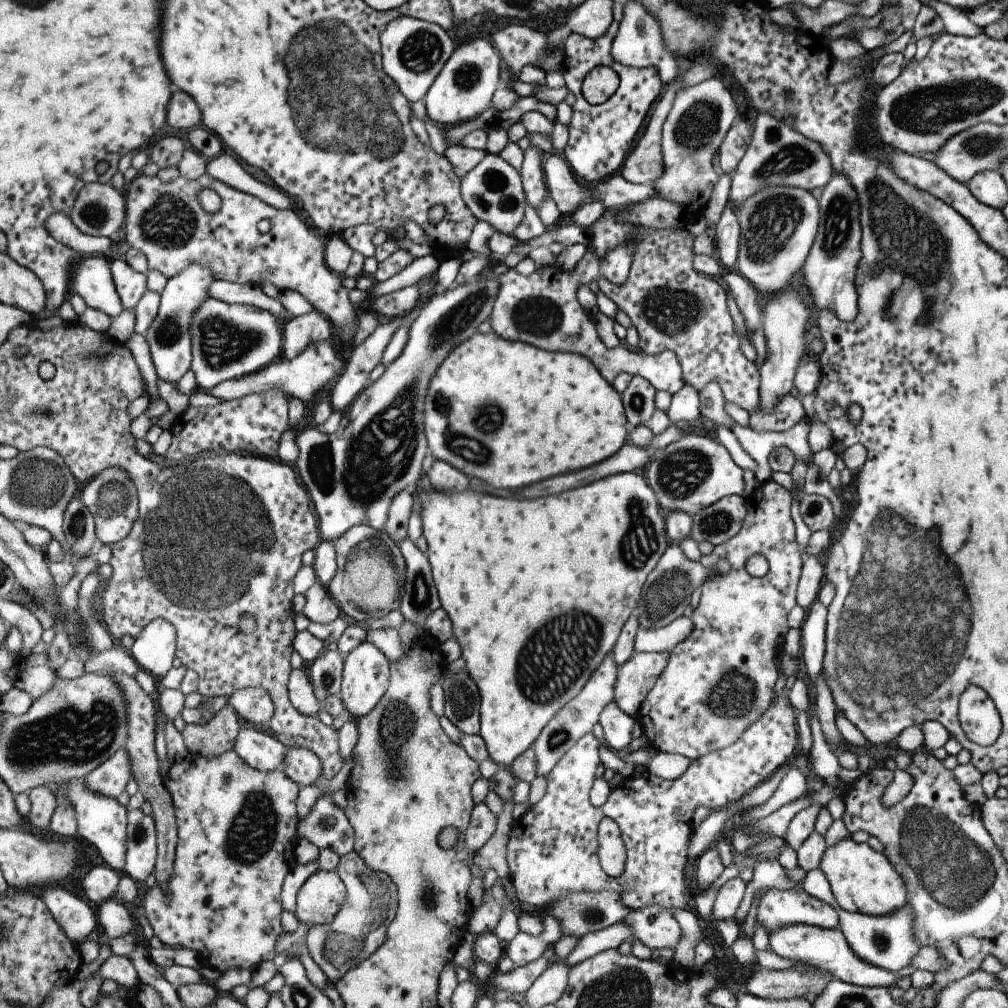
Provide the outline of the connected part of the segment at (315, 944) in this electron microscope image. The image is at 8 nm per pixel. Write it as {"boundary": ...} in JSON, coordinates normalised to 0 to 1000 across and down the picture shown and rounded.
{"boundary":[[[352,843],[338,849],[334,867],[338,869],[344,883],[342,895],[330,915],[326,915],[326,919],[311,919],[305,927],[309,948],[320,960],[320,964],[324,964],[330,976],[334,976],[342,966],[354,962],[362,954],[362,950],[368,950],[384,935],[386,919],[394,911],[398,897],[396,879],[390,869],[372,865]]]}

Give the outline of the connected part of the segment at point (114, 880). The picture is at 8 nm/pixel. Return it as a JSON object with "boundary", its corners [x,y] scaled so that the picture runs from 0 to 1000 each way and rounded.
{"boundary":[[[98,857],[96,861],[86,863],[80,879],[82,879],[88,893],[102,897],[102,895],[116,889],[116,881],[120,877],[120,871],[122,869],[114,861],[106,859],[106,857]]]}

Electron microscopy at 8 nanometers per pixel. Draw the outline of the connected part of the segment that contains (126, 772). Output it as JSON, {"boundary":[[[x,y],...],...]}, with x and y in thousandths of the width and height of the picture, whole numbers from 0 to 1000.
{"boundary":[[[122,742],[104,760],[100,760],[92,768],[88,768],[84,772],[84,780],[88,784],[92,784],[94,788],[100,788],[106,792],[116,792],[124,786],[128,772],[132,772],[130,764],[132,764],[132,760],[130,760],[128,746]]]}

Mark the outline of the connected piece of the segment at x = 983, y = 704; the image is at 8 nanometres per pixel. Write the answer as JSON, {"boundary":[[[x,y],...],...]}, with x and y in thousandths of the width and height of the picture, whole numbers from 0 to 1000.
{"boundary":[[[961,681],[951,690],[949,710],[953,724],[965,738],[981,742],[989,736],[995,720],[993,710],[987,702],[987,696],[975,683]]]}

